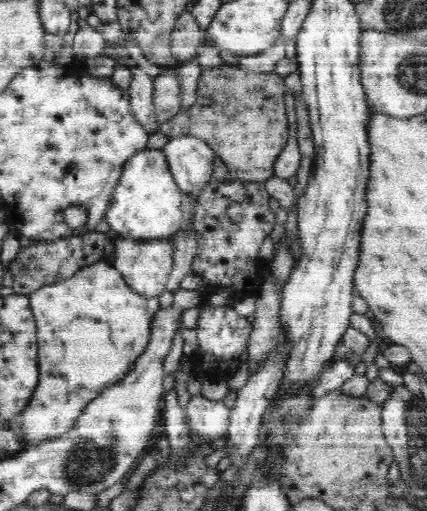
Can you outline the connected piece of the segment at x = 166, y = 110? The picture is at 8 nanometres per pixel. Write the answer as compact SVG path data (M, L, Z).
M164 69L154 80L153 101L159 124L175 117L181 108L181 84L175 69Z

